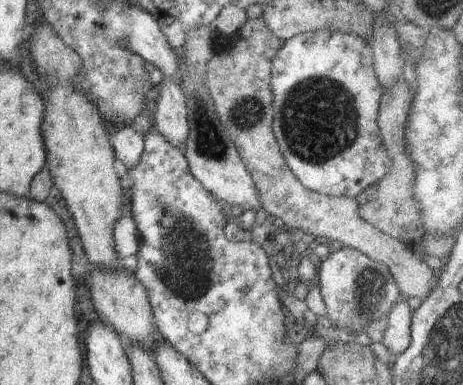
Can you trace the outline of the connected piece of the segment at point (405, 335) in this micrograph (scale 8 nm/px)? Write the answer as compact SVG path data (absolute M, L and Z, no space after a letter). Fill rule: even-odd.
M404 299L386 317L387 328L384 330L381 342L389 353L401 353L409 346L412 316L413 312Z

